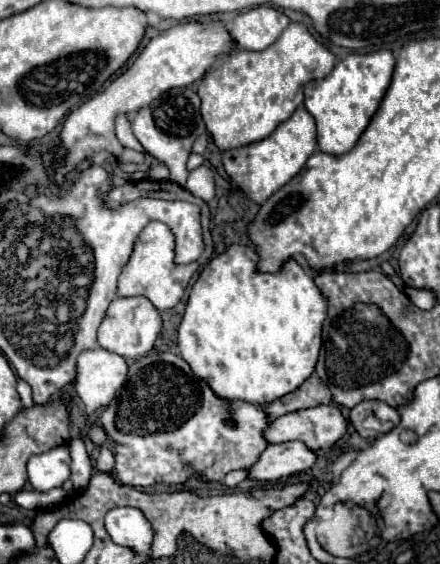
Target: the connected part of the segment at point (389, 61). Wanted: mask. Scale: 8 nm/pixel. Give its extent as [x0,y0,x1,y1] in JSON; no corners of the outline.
[304,49,394,155]

